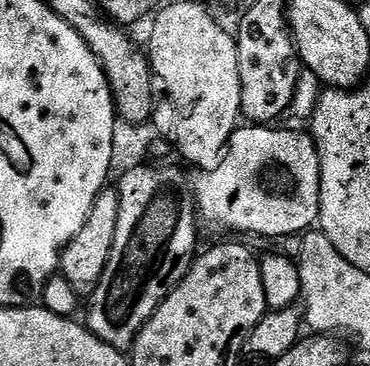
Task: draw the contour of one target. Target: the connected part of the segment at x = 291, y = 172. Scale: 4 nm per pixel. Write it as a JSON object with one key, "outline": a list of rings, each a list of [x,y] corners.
{"outline":[[[244,124],[228,141],[224,157],[213,170],[199,171],[194,178],[194,201],[201,219],[220,230],[237,230],[246,236],[260,235],[275,240],[287,234],[303,235],[320,217],[320,157],[311,133],[300,130],[272,130],[268,124]]]}

